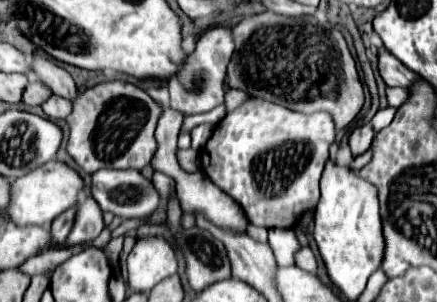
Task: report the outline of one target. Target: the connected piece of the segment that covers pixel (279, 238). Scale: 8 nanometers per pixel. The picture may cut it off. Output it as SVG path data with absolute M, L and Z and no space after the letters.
M270 229L268 241L278 265L294 265L294 249L298 249L300 243L292 229Z

